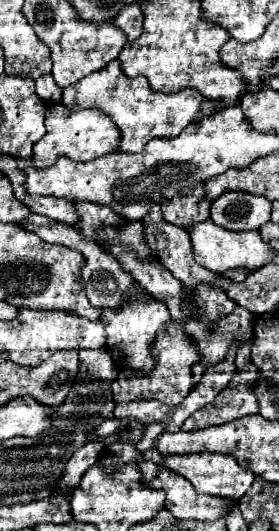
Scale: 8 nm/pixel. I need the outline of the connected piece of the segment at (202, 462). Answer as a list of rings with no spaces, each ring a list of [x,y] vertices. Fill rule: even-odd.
[[[150,424],[150,426],[146,426],[142,444],[136,446],[136,448],[144,454],[146,460],[152,460],[152,462],[156,462],[156,464],[160,464],[160,466],[164,466],[164,468],[170,468],[170,470],[182,474],[184,478],[188,478],[188,480],[194,484],[196,492],[200,492],[200,494],[232,496],[234,500],[238,500],[238,498],[242,498],[242,496],[248,492],[248,488],[252,486],[252,482],[254,482],[256,476],[254,476],[252,472],[248,472],[246,468],[240,468],[240,464],[236,462],[234,456],[206,452],[206,454],[190,454],[190,456],[168,456],[168,458],[162,458],[162,456],[156,452],[156,448],[154,448],[154,438],[156,438],[158,434],[161,434],[162,430],[164,430],[164,428],[162,428],[160,424]]]

